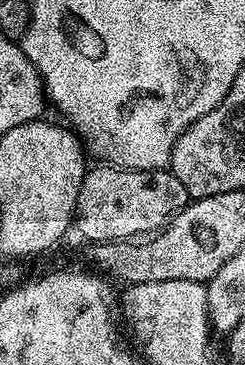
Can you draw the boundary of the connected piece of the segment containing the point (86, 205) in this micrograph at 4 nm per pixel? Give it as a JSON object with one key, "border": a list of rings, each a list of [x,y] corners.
{"border":[[[92,167],[83,177],[74,223],[87,242],[134,241],[158,233],[189,203],[185,186],[169,170],[139,172],[135,168],[110,167]]]}

